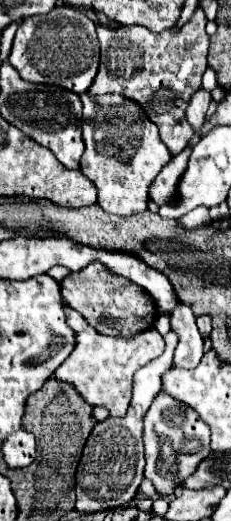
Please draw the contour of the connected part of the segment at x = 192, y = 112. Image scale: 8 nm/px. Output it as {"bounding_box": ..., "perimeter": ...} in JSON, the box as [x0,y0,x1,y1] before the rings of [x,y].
{"bounding_box":[187,89,211,127],"perimeter":[[[205,89],[197,91],[187,107],[187,121],[193,125],[193,127],[203,127],[205,123],[205,115],[207,115],[207,107],[209,107],[209,101],[211,101],[211,93],[207,93]]]}

